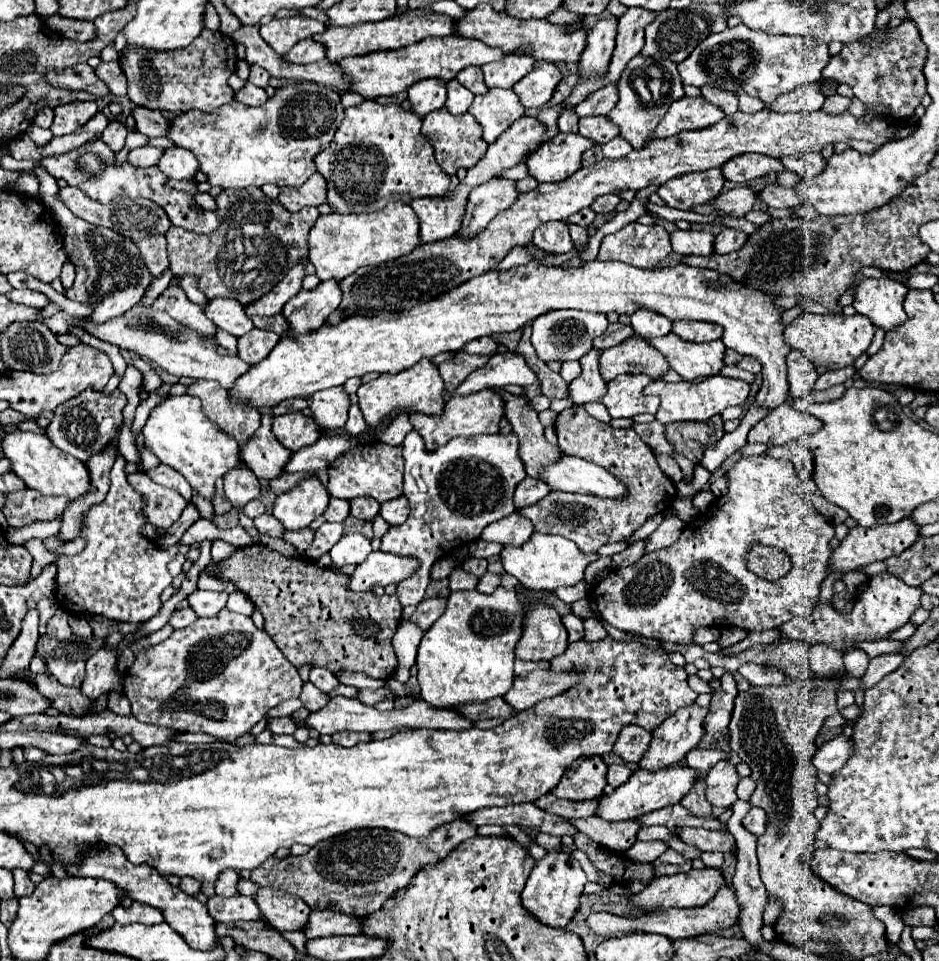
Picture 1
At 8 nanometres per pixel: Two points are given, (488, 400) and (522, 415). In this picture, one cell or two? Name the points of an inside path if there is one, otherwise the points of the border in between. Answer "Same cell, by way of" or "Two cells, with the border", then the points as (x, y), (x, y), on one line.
Two cells, with the border (498, 390), (498, 392), (503, 396), (503, 399), (505, 399), (505, 416)

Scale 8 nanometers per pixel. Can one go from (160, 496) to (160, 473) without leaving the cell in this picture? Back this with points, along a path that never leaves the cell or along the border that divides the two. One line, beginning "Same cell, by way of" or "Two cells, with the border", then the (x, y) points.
Two cells, with the border (146, 473), (156, 484), (162, 485), (163, 487), (174, 489), (177, 493), (179, 493), (181, 497), (183, 497), (184, 500), (187, 500), (189, 502)

